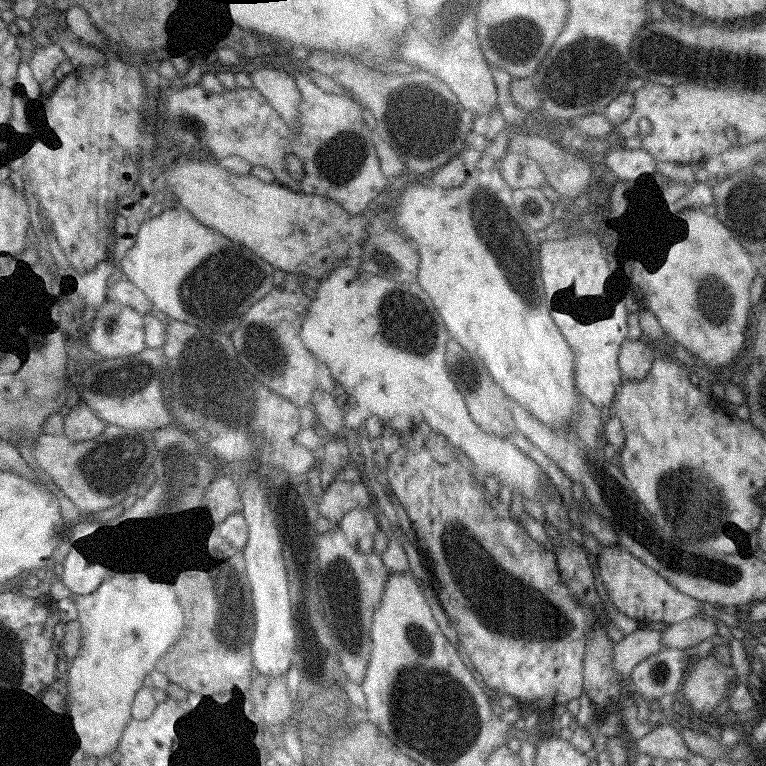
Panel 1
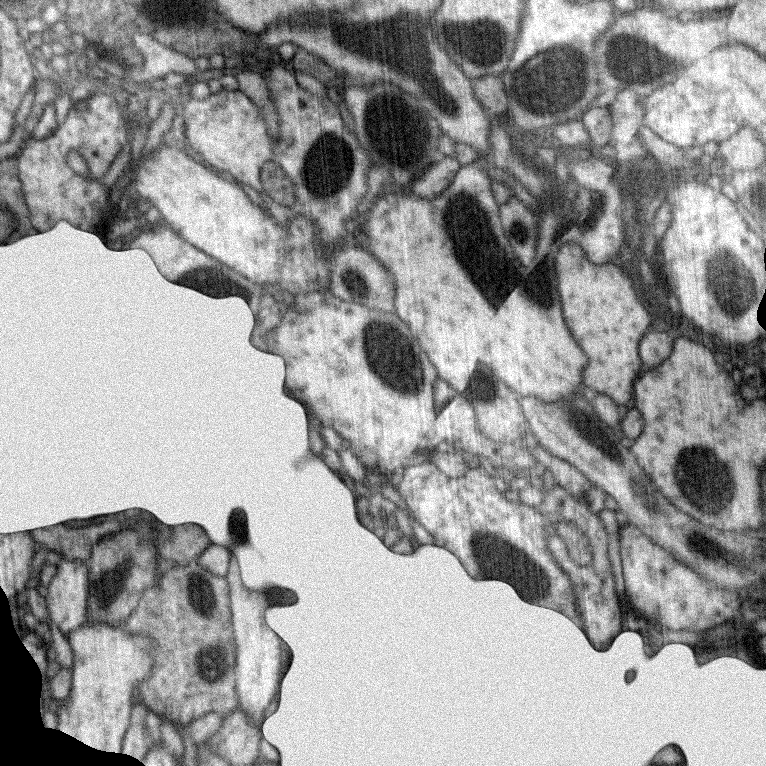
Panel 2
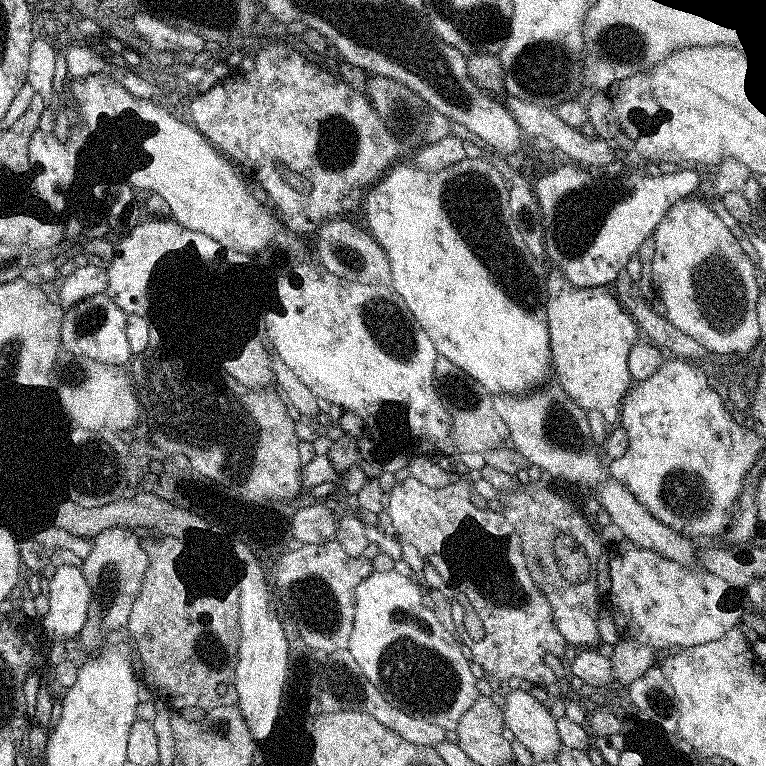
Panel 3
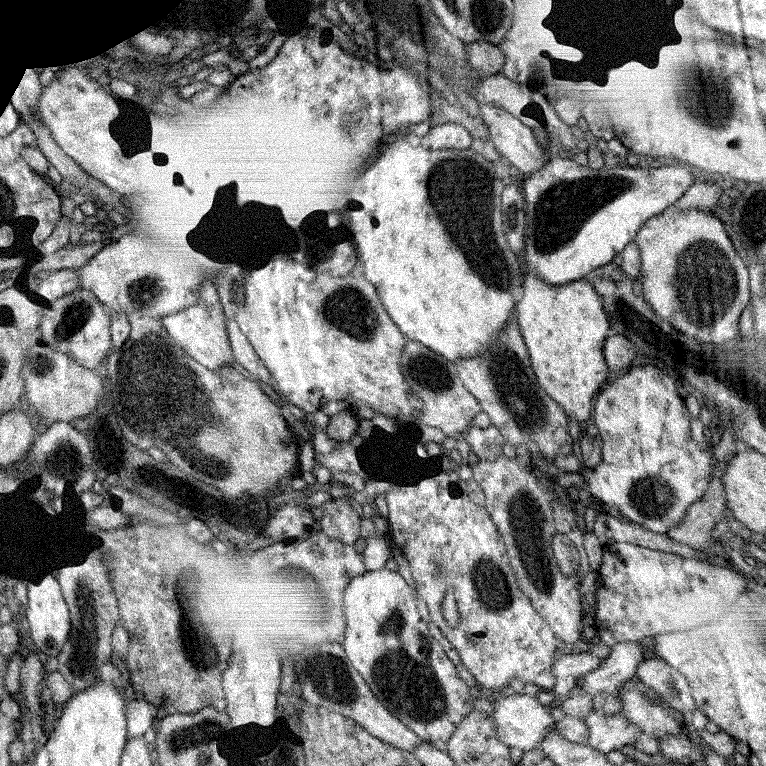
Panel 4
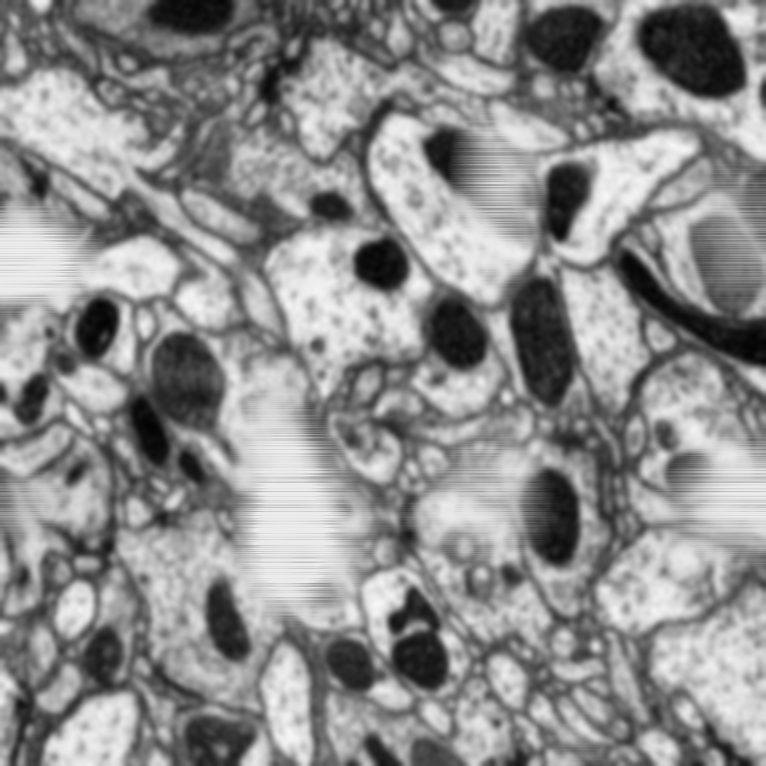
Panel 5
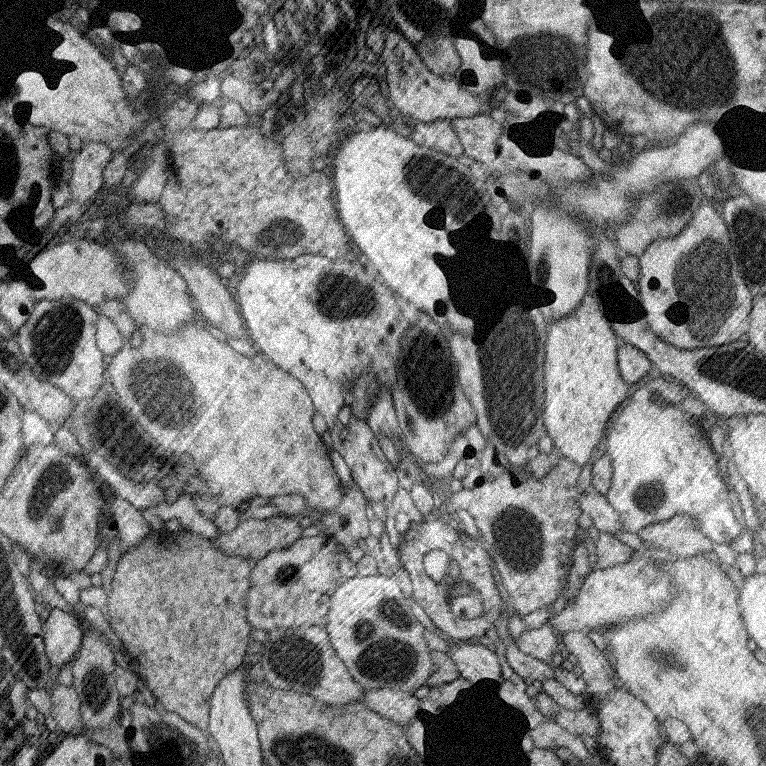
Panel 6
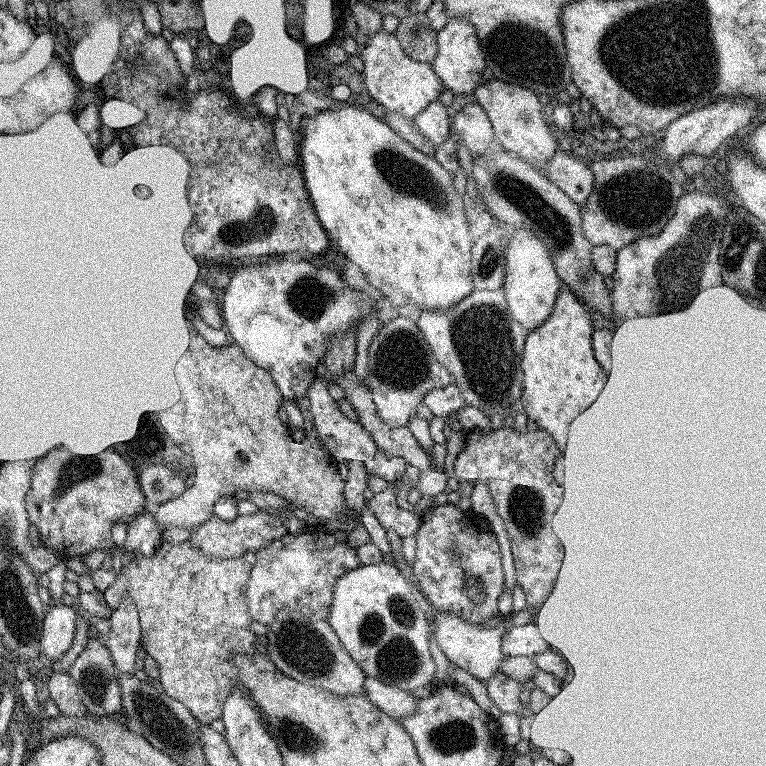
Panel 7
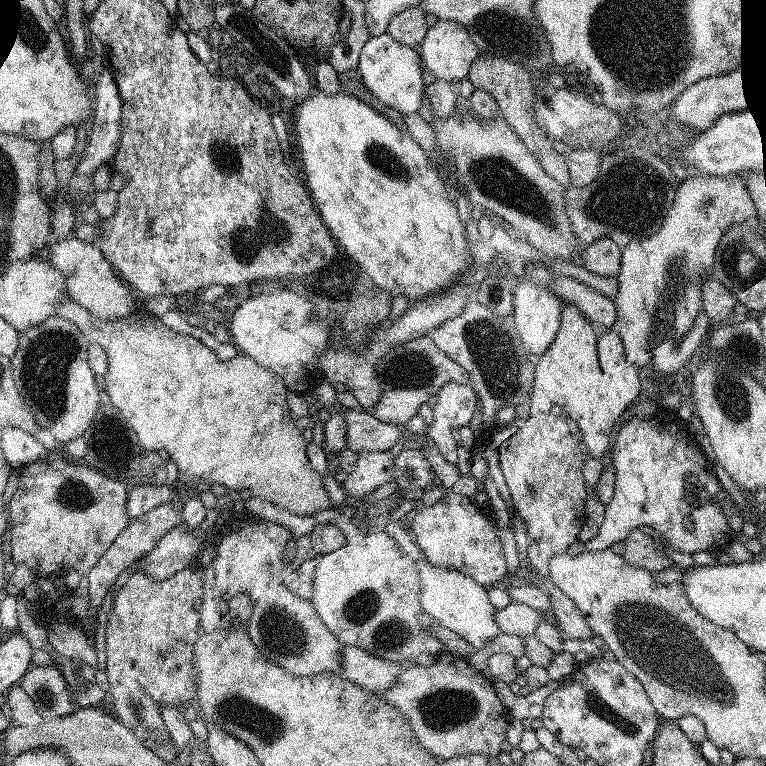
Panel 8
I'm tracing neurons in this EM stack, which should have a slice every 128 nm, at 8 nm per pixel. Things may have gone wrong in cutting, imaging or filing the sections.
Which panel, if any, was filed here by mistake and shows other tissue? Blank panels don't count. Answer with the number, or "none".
none

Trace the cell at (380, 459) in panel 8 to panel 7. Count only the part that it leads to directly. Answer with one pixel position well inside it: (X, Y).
(384, 505)

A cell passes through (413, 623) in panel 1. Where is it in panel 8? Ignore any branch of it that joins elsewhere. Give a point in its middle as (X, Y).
(368, 588)

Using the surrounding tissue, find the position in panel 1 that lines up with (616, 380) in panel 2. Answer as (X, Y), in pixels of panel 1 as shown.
(595, 385)

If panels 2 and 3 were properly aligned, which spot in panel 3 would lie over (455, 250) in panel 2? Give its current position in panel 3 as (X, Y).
(465, 234)

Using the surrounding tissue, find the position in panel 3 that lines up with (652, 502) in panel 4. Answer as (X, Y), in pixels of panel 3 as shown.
(671, 500)

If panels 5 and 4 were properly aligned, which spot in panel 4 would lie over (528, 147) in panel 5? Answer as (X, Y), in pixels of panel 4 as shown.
(523, 171)

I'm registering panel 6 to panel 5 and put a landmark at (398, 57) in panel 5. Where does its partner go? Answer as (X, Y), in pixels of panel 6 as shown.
(387, 87)

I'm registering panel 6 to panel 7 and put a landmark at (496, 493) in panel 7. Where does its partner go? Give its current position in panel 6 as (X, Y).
(478, 521)

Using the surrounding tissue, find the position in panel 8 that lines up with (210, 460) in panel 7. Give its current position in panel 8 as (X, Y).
(185, 469)

